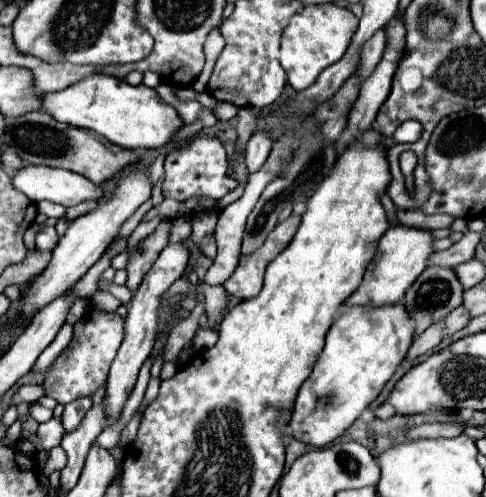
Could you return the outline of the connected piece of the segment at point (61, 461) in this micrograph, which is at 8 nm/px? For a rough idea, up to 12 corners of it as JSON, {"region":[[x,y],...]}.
{"region":[[54,447],[42,465],[44,481],[66,465],[64,449]]}

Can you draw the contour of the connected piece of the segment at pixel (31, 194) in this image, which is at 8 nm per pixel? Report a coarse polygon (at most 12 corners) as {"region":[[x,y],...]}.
{"region":[[26,165],[12,185],[34,203],[72,207],[102,197],[100,187],[68,169]]}

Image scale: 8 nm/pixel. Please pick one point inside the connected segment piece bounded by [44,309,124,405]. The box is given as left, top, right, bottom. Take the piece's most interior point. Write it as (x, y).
(98, 335)

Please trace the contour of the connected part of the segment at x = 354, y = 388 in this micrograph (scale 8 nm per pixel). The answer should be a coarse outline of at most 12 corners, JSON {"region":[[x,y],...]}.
{"region":[[402,303],[344,309],[288,427],[330,445],[414,341]]}

